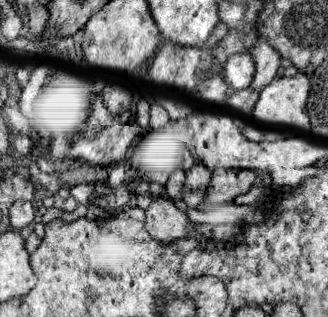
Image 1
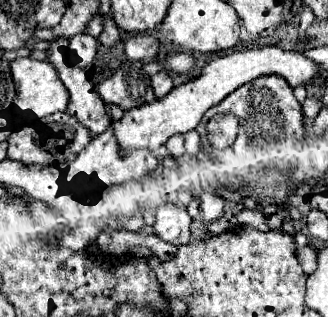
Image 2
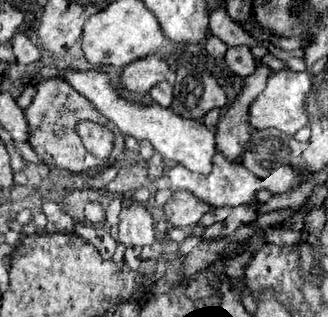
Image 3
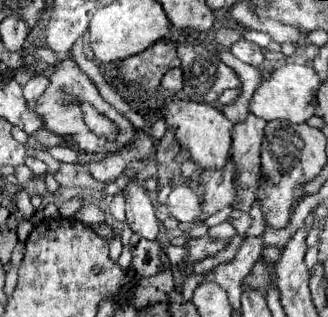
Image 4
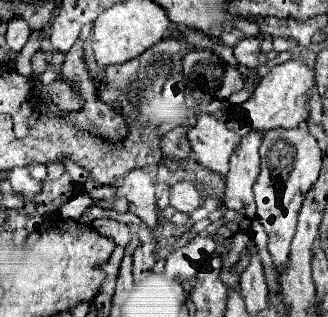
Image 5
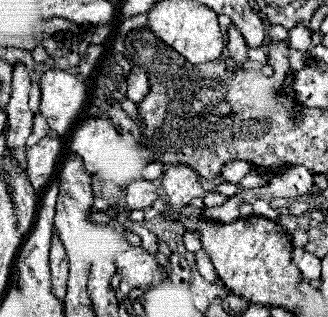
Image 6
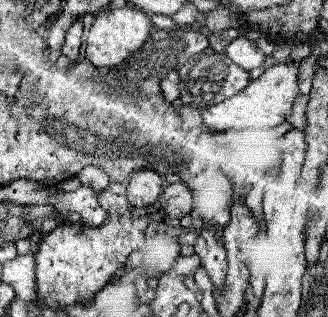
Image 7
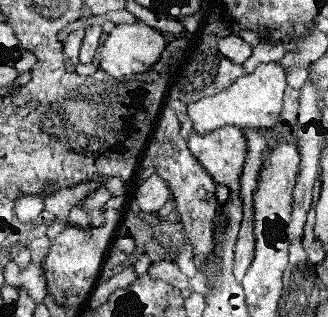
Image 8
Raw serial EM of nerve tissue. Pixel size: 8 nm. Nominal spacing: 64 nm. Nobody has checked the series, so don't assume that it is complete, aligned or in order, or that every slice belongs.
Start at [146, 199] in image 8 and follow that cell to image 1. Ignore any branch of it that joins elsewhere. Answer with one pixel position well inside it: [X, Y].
[226, 186]

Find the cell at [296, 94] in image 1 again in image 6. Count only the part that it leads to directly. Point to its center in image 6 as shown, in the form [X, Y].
[67, 108]

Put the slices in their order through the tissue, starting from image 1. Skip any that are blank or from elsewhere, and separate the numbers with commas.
1, 2, 3, 4, 5, 6, 7, 8

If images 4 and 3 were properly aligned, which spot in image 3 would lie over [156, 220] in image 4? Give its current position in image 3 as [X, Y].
[151, 224]

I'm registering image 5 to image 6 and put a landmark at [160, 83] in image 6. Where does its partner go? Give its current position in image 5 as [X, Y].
[153, 88]

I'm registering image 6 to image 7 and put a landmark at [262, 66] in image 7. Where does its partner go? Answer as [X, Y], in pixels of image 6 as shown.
[78, 76]

